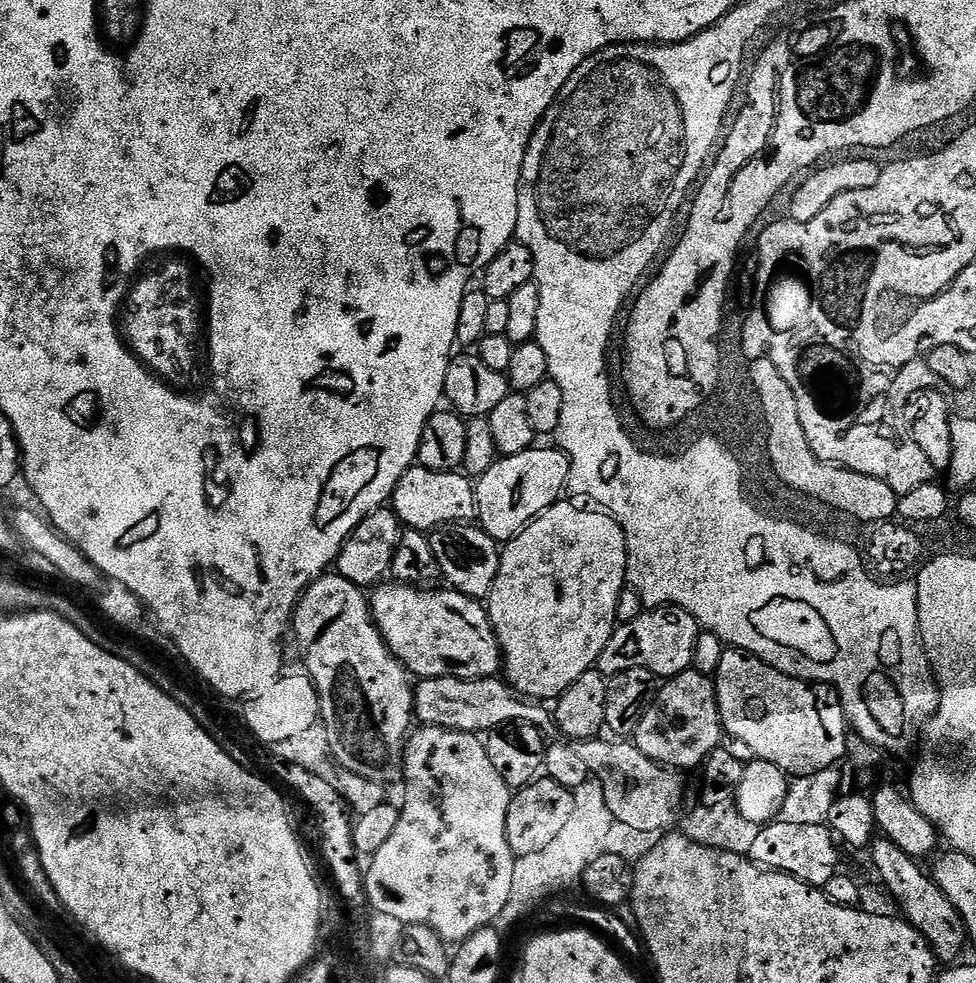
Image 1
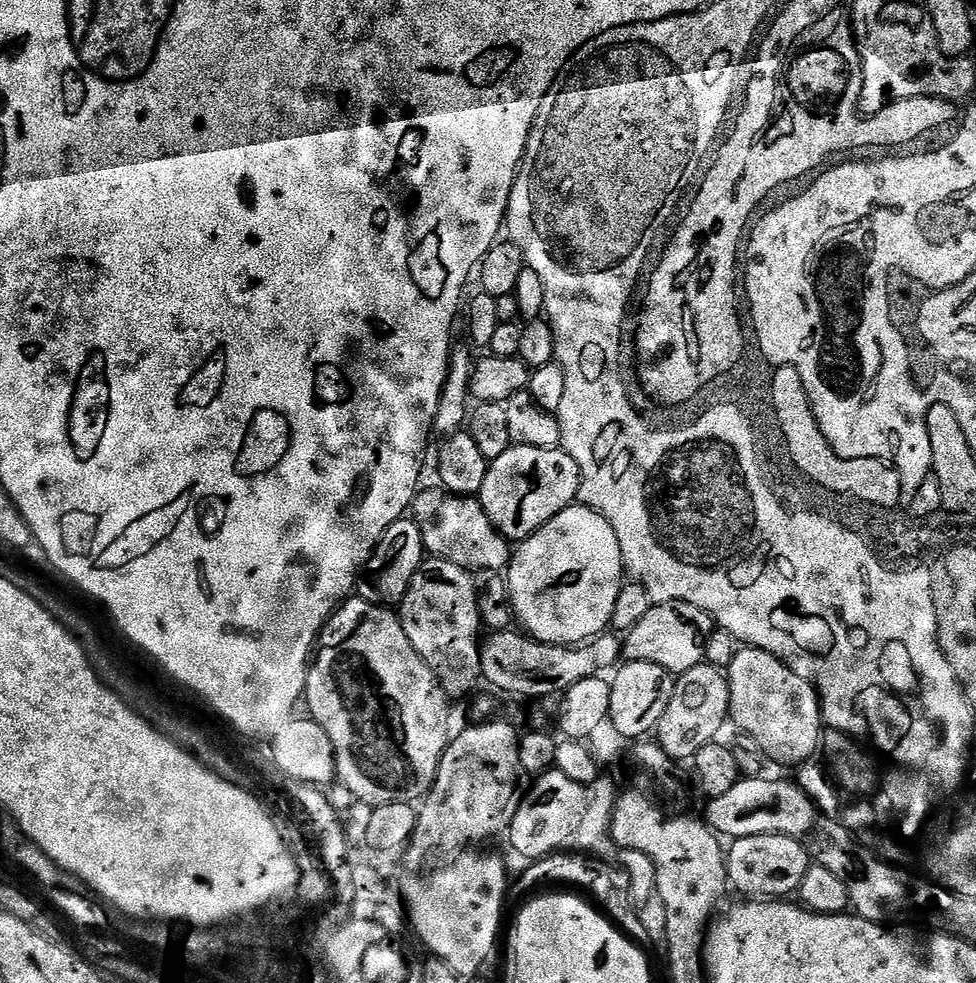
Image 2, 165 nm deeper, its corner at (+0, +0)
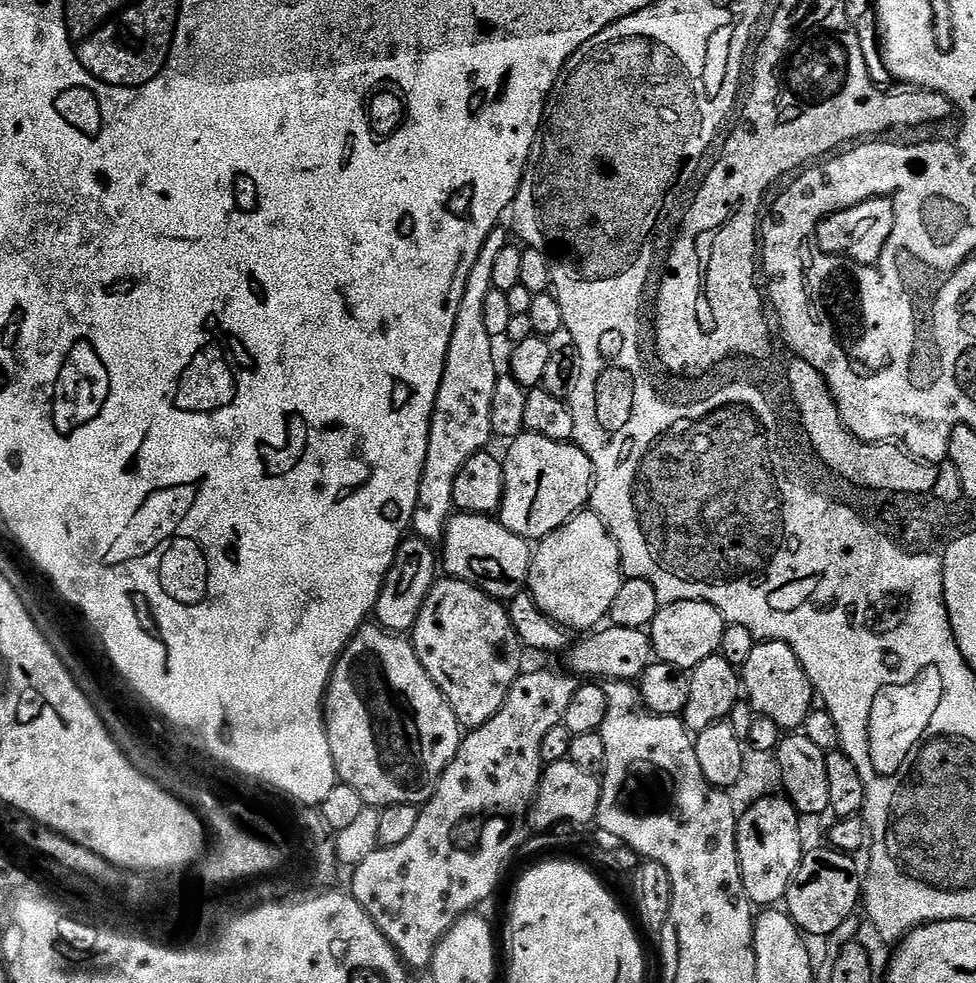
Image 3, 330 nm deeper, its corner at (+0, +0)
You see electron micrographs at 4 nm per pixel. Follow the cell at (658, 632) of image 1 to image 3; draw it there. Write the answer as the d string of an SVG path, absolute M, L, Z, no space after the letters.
M687 600L659 607L648 633L653 653L661 663L678 666L688 672L719 651L725 627L725 618L718 609L708 603Z

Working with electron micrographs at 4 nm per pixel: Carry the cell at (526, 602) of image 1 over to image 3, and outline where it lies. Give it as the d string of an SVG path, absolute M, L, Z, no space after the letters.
M581 510L569 518L564 525L554 530L549 536L541 539L535 545L526 588L527 591L532 593L532 600L535 604L554 623L562 624L569 630L575 630L575 628L592 630L601 623L601 621L599 622L600 619L603 618L604 620L609 615L611 604L618 595L621 583L620 555L618 554L618 546L614 542L614 538L595 512Z

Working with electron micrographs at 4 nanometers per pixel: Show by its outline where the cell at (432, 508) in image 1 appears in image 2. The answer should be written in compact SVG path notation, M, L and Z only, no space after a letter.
M440 486L426 488L417 491L410 509L411 519L416 521L422 534L425 553L429 557L437 556L446 562L454 562L476 574L503 573L512 559L513 549L491 524L479 499L457 496Z

